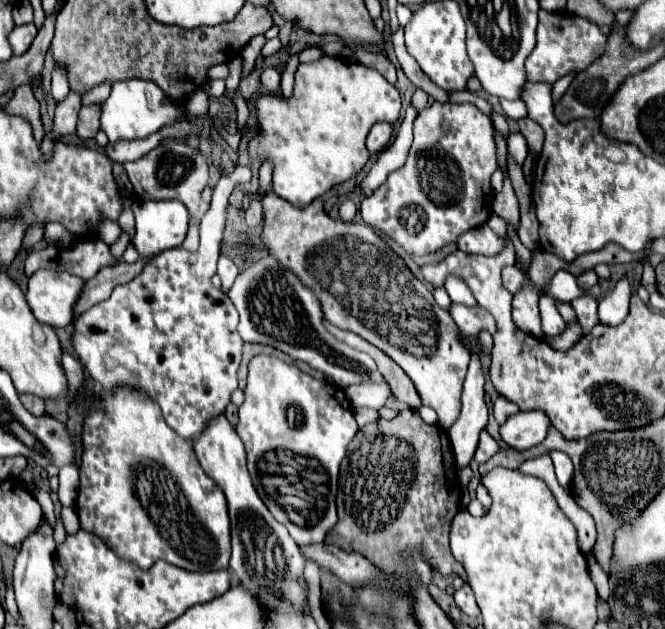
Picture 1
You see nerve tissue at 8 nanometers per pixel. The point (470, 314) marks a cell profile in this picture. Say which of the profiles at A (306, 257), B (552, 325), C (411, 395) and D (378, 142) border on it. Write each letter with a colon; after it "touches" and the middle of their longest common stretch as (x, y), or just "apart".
A: touches (455, 323)
B: apart
C: apart
D: apart

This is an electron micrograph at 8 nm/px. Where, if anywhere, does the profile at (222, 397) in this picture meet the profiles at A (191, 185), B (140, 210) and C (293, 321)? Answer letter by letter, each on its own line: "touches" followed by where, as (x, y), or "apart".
A: touches (200, 233)
B: touches (163, 252)
C: touches (238, 316)

